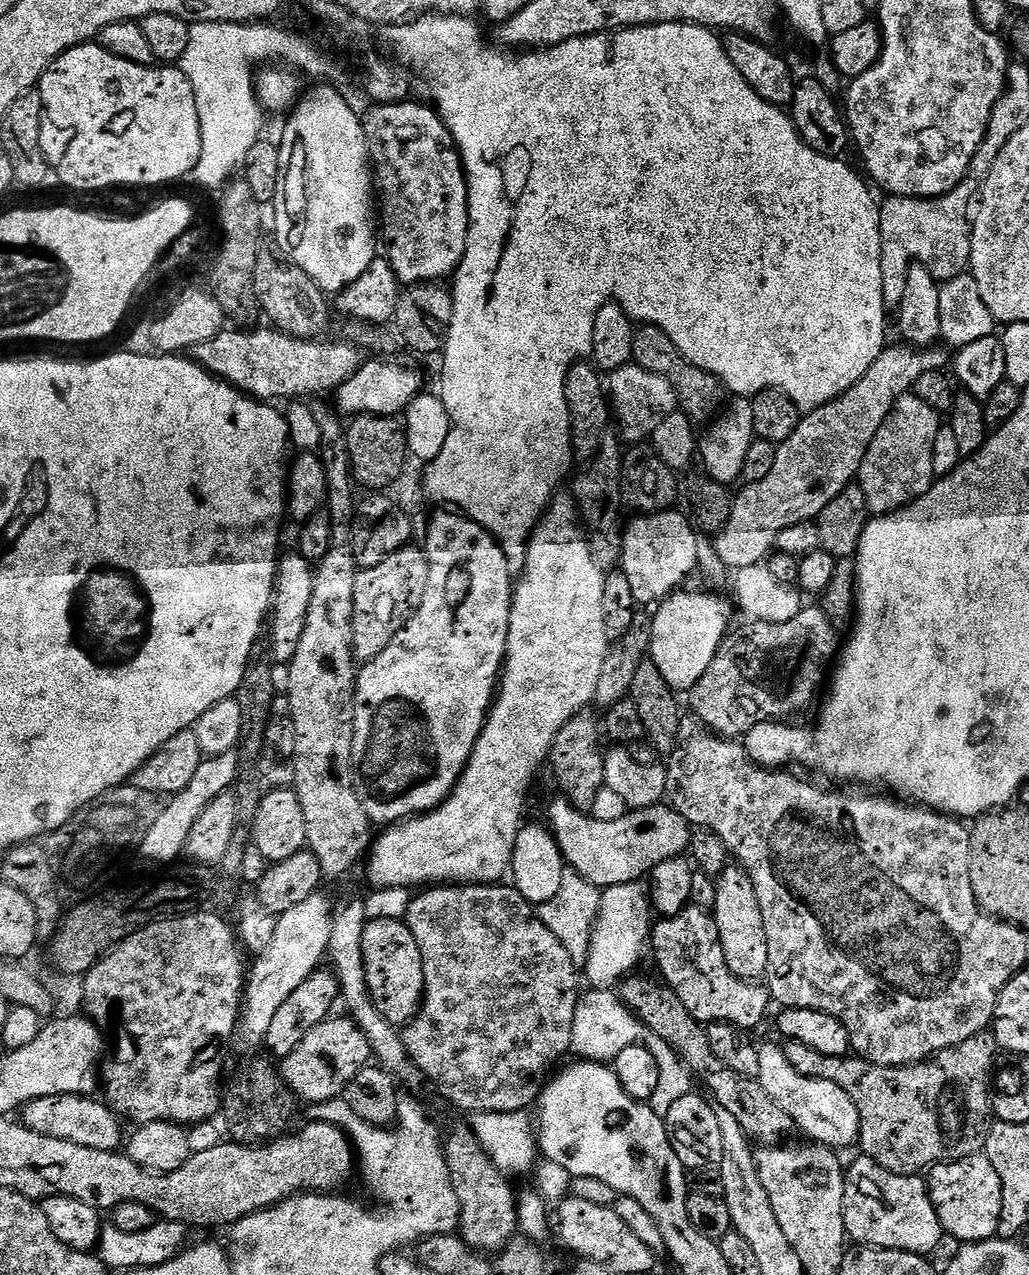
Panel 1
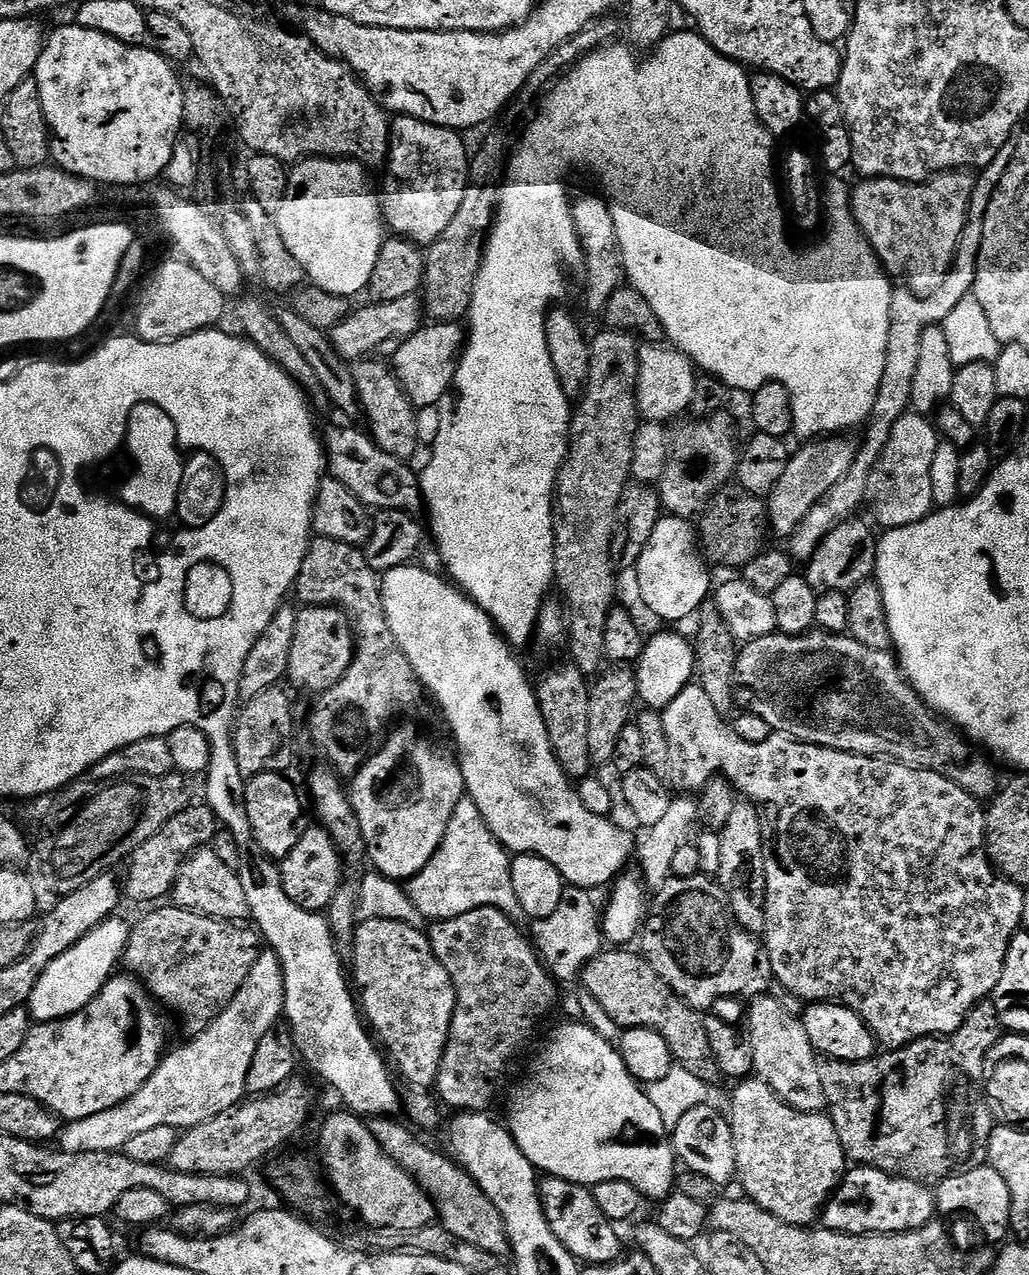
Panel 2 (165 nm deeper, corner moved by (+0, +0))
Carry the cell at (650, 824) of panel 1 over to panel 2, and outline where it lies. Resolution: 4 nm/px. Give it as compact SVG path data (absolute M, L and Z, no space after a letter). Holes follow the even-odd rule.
M404 564L400 568L383 573L380 593L384 599L384 613L386 614L386 622L394 634L402 654L406 654L410 666L416 671L416 679L426 689L427 695L429 692L440 703L440 708L444 711L444 720L448 723L453 738L456 739L454 752L460 761L466 795L474 800L475 805L482 812L482 818L485 819L486 826L490 828L494 838L500 844L503 844L509 853L546 858L546 862L550 862L550 866L554 866L554 870L558 870L558 874L562 874L565 885L573 888L595 890L594 888L600 888L603 884L611 885L627 869L624 867L627 866L628 859L633 859L634 842L632 844L631 834L626 829L619 828L614 822L615 819L590 814L590 810L586 810L586 806L582 806L579 791L574 790L573 781L569 780L560 763L556 761L556 755L550 746L550 734L546 730L546 722L542 718L540 703L536 700L533 681L531 679L528 681L523 666L516 661L517 653L509 647L487 613L483 612L469 595L461 591L456 584L445 579L443 575L440 575L441 577L435 576L434 573L427 572L424 568L416 567L412 564Z

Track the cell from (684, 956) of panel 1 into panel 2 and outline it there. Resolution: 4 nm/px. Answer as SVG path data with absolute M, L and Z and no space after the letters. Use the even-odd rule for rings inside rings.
M703 874L672 876L661 889L654 892L652 898L642 925L642 955L650 962L650 966L654 966L658 978L662 978L662 982L666 982L666 986L677 992L691 1008L705 1010L704 1008L726 999L727 996L751 997L753 994L769 991L768 983L771 985L774 977L768 949L758 943L755 935L745 932L736 923L728 910L724 891L715 879Z

